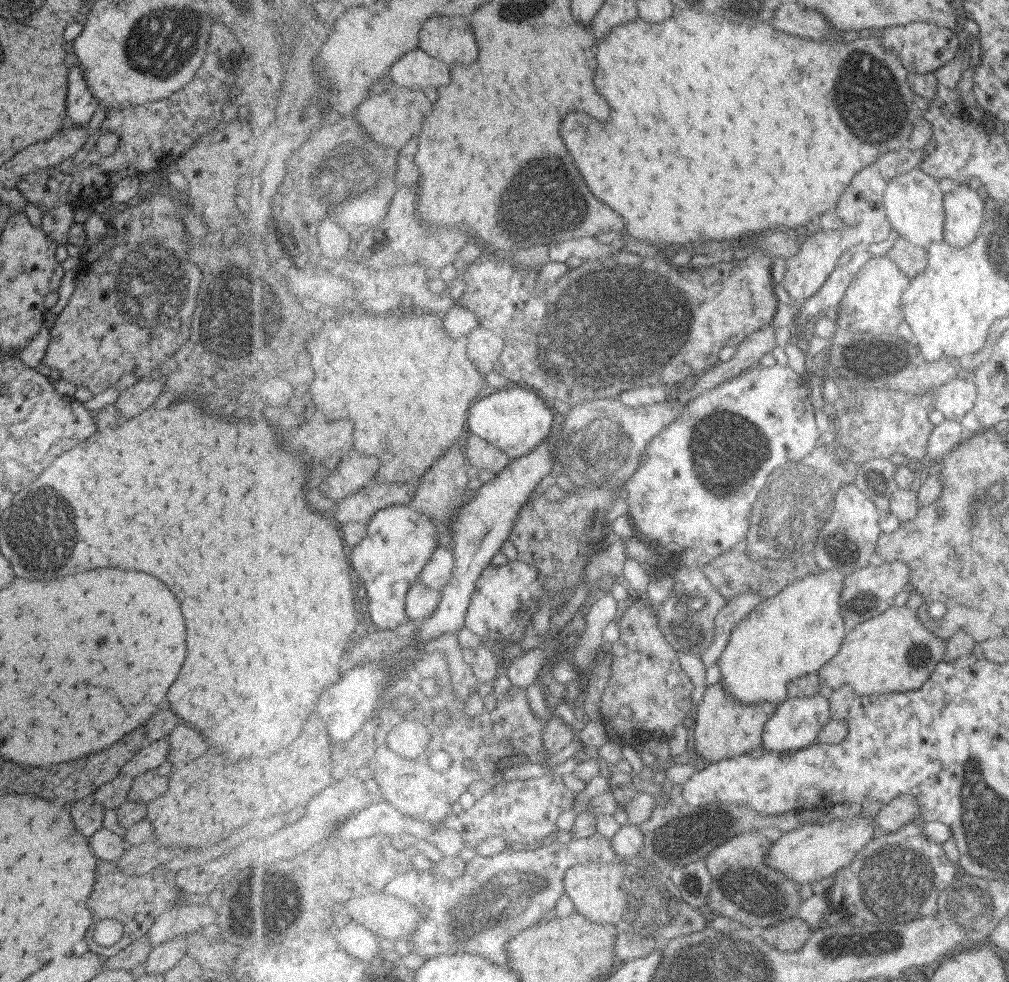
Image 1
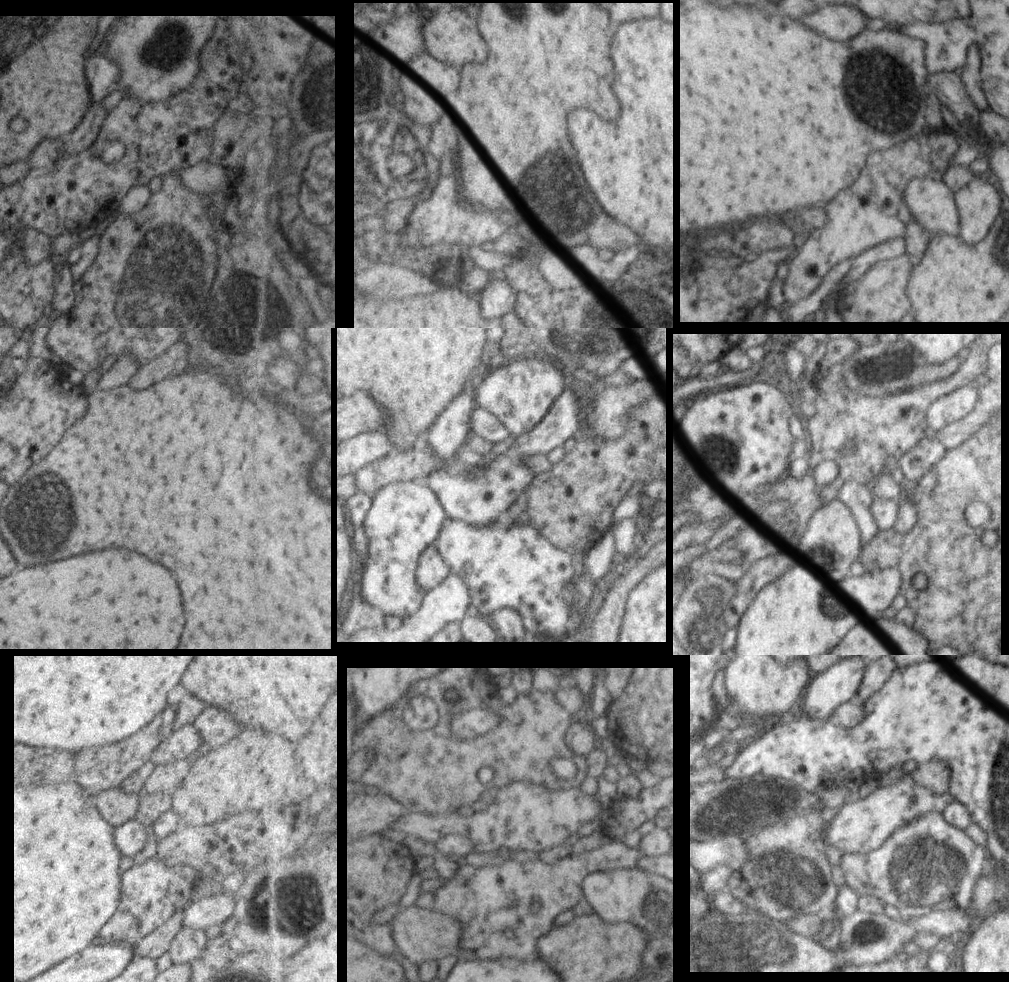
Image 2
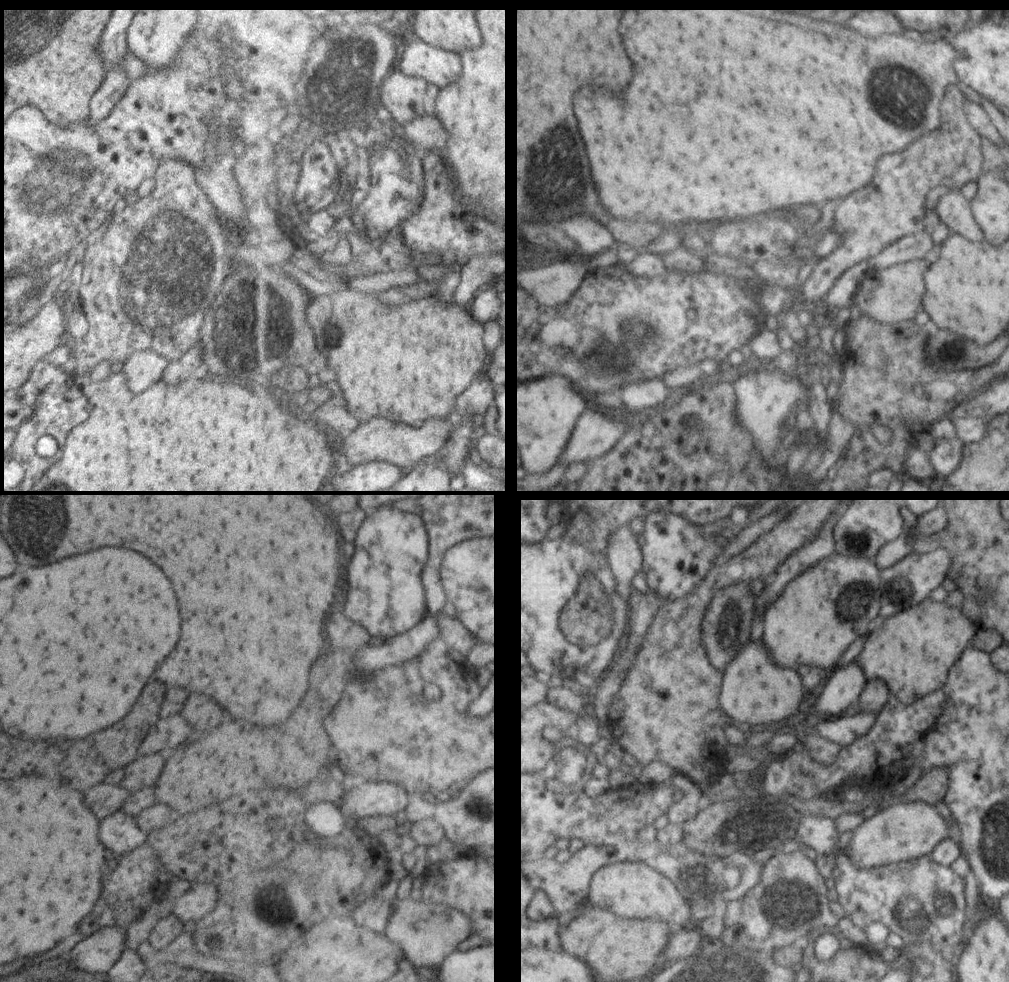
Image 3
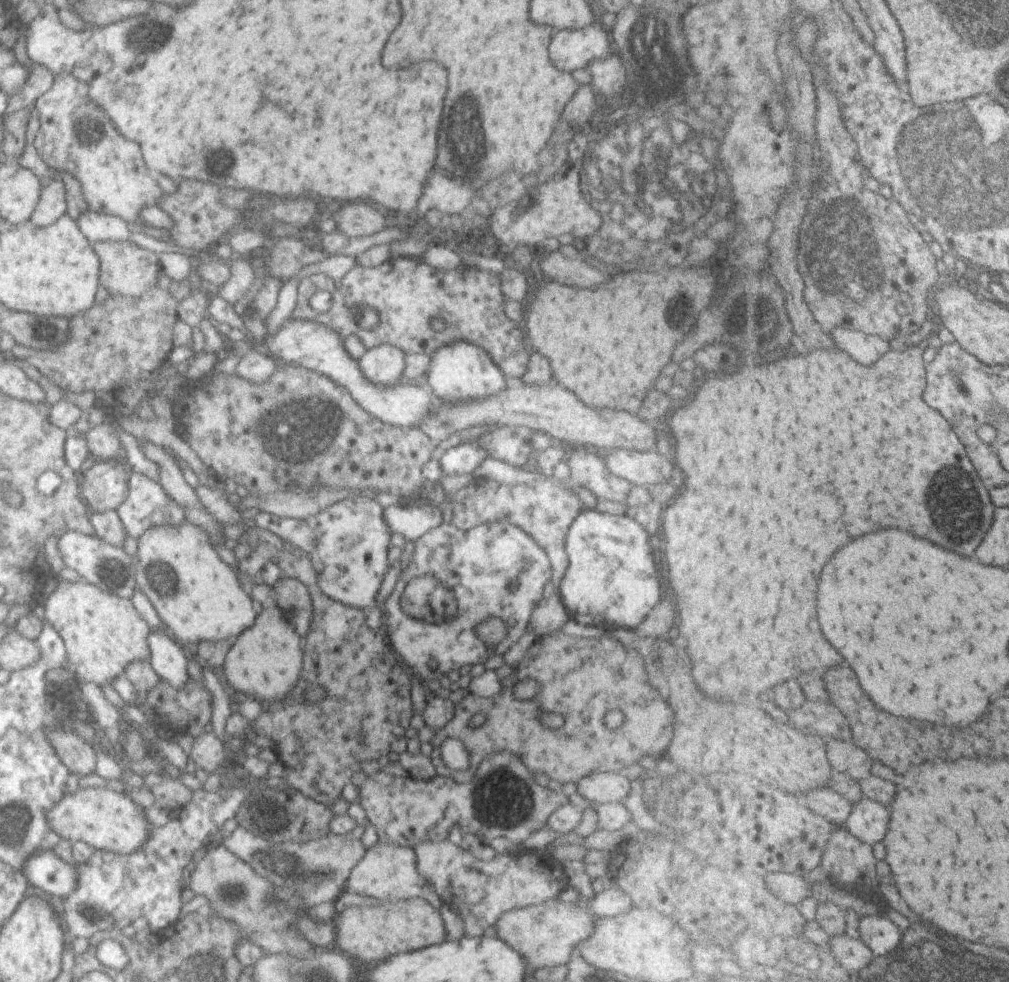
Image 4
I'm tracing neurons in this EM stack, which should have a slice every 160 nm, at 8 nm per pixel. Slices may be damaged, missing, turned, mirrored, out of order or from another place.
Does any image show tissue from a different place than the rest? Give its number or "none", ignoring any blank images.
none

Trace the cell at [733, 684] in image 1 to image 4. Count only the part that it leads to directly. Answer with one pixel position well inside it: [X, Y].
[196, 596]

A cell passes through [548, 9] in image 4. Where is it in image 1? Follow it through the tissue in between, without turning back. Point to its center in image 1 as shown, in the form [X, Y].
[451, 39]

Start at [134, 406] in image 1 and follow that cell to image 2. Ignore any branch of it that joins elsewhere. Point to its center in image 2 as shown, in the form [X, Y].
[160, 367]

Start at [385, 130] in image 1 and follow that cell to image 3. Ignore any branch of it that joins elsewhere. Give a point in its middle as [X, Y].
[404, 97]

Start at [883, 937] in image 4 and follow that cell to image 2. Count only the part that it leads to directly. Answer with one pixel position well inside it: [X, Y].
[97, 965]

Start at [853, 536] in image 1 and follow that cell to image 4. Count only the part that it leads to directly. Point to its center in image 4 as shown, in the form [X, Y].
[145, 506]

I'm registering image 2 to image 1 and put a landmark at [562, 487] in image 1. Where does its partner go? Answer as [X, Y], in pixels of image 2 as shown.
[566, 463]

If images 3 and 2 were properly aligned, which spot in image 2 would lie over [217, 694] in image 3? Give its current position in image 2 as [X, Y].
[244, 689]

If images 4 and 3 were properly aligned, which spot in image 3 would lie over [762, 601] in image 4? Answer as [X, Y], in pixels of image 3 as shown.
[235, 604]

